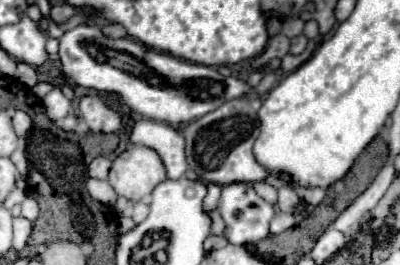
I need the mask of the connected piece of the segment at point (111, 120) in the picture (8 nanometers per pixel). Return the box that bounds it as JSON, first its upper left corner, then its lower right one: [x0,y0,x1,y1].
[79,94,121,134]

